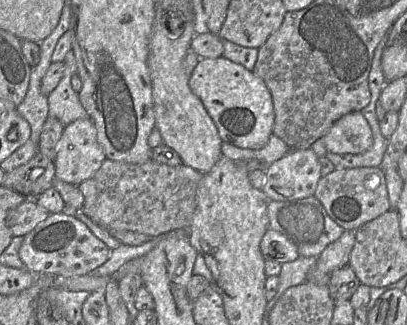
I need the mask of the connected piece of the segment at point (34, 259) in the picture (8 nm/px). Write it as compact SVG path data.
M63 213L50 214L32 231L23 236L19 256L24 268L34 275L53 275L73 277L90 274L94 269L104 264L110 257L111 249L98 239L82 221Z

